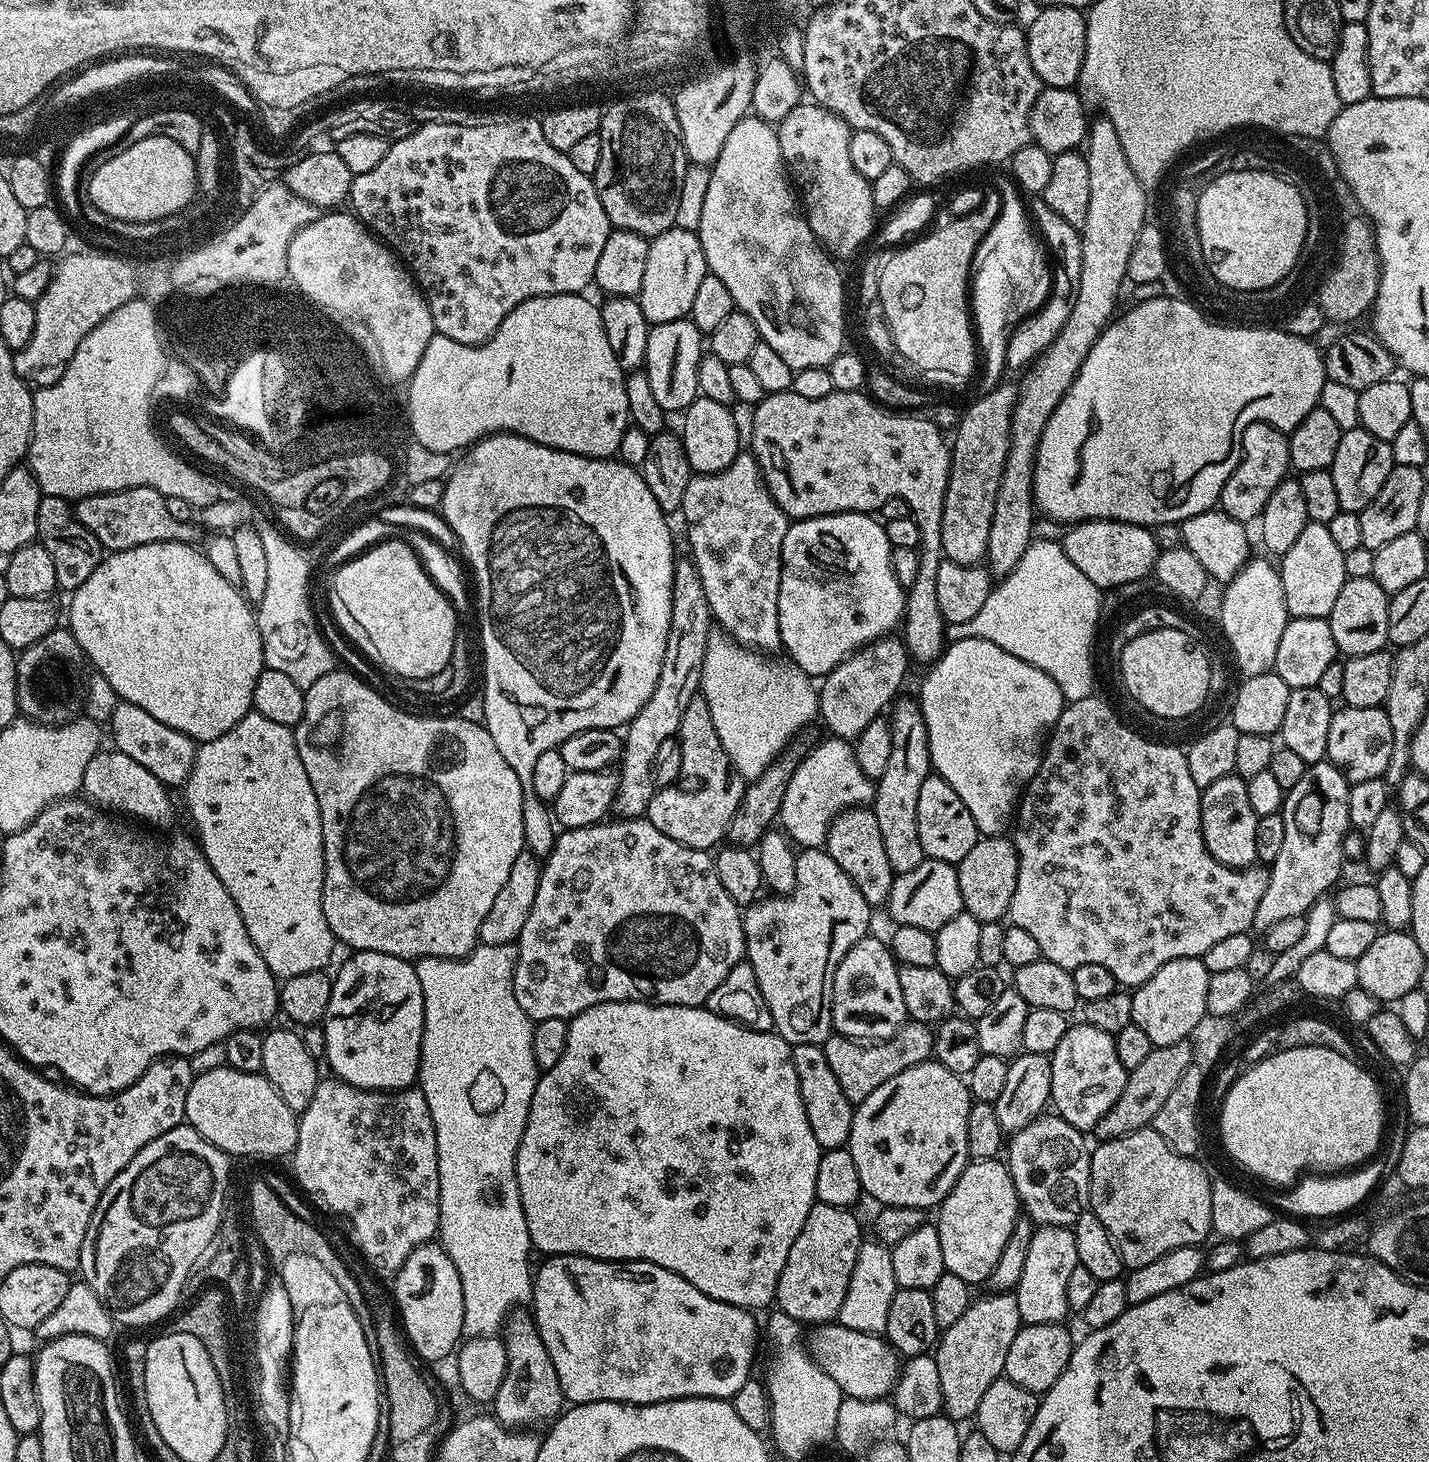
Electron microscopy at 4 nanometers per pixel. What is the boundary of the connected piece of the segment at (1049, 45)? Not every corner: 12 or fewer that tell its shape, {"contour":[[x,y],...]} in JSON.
{"contour":[[1053,3],[1027,25],[1041,85],[1079,81],[1088,21]]}

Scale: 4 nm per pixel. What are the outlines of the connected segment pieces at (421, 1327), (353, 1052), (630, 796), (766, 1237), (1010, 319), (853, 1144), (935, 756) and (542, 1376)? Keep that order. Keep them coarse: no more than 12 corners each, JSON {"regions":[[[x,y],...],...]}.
{"regions":[[[439,1243],[396,1271],[398,1320],[421,1361],[464,1336],[462,1282]],[[357,952],[322,1021],[331,1075],[394,1092],[420,1074],[415,963]],[[677,559],[658,686],[623,733],[613,817],[654,795],[652,763],[679,733],[713,626],[695,564]],[[599,1004],[536,1081],[537,1253],[775,1301],[822,1149],[792,1045]],[[1015,183],[976,248],[970,312],[984,388],[1053,281]],[[946,1066],[855,1105],[846,1149],[877,1205],[935,1209],[970,1163],[974,1101]],[[965,635],[918,703],[935,775],[981,837],[1013,823],[1066,706]],[[531,1311],[502,1328],[506,1372],[490,1408],[505,1426],[560,1415],[564,1391]]]}

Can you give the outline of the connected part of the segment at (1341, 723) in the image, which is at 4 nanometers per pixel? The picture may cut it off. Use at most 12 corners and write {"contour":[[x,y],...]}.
{"contour":[[1383,707],[1333,713],[1327,759],[1349,783],[1383,777],[1394,755]]}

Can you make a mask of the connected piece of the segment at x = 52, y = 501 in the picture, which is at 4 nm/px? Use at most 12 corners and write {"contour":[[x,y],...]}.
{"contour":[[41,495],[38,543],[57,589],[75,592],[100,565],[98,538],[69,501]]}

